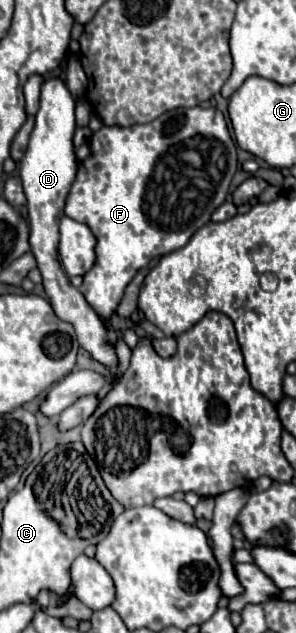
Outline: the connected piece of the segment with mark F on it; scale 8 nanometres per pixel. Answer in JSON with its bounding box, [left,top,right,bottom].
[64,106,238,318]

